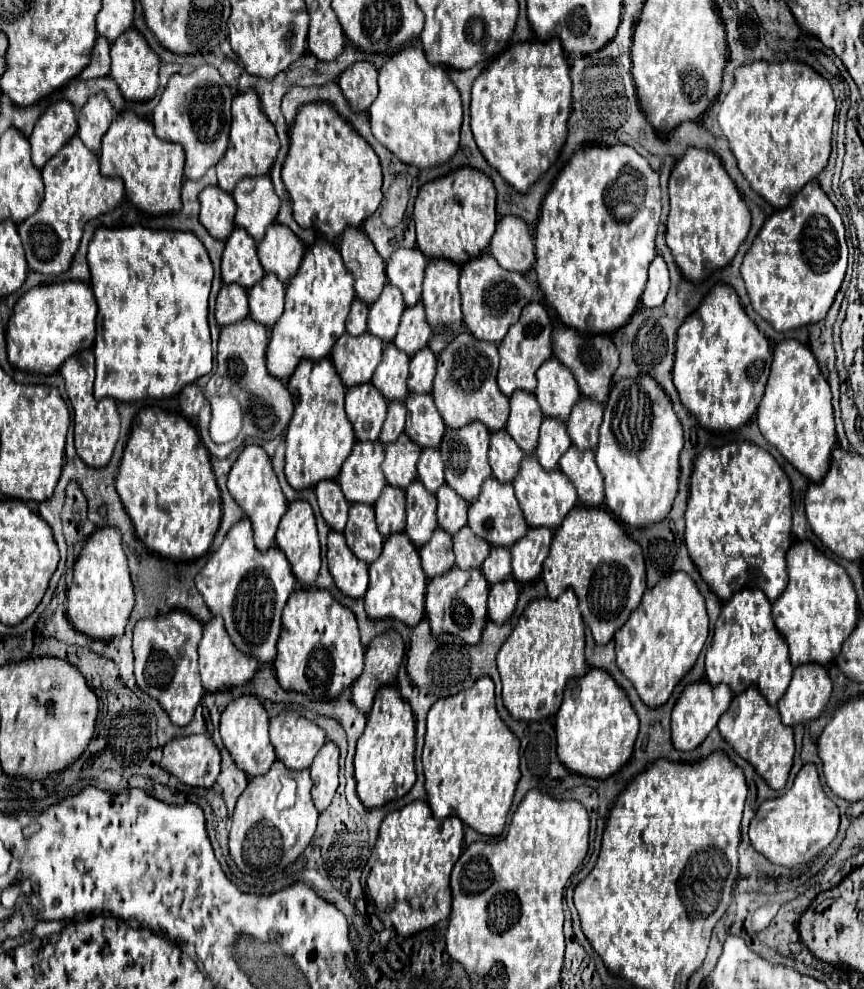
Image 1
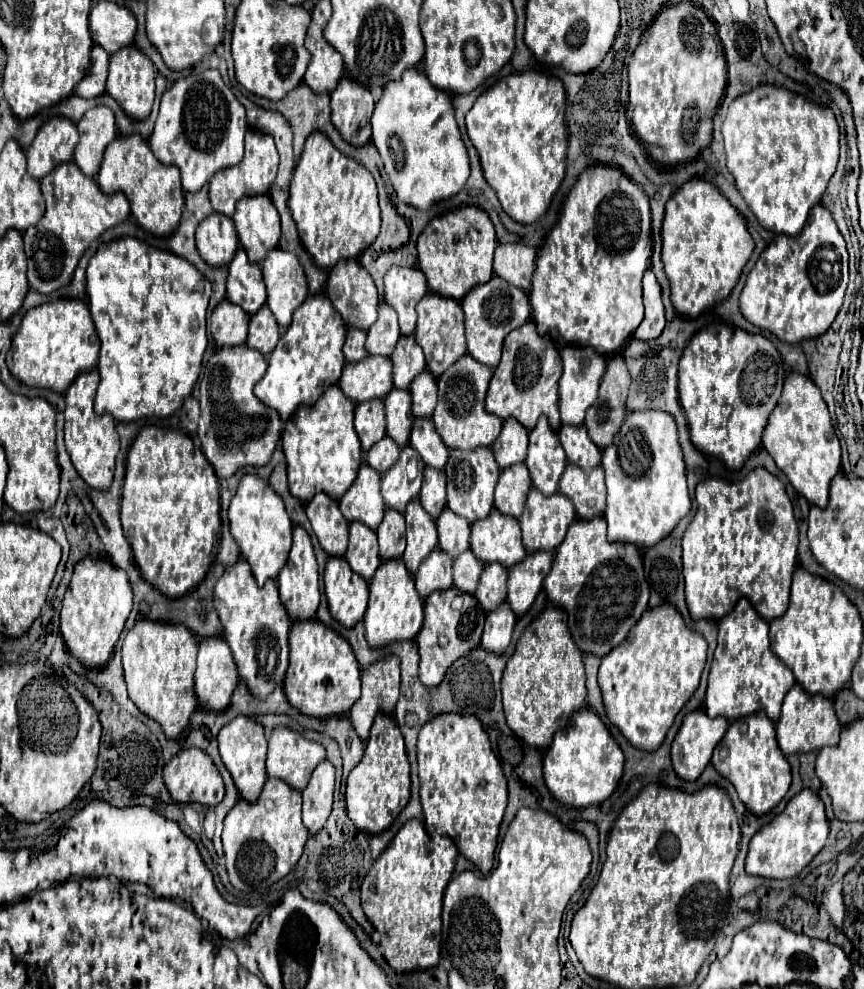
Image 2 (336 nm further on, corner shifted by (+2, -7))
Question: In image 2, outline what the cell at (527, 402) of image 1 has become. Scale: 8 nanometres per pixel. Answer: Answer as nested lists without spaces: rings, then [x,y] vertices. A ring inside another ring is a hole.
[[[505,420],[503,422],[501,434],[497,436],[497,440],[491,446],[495,462],[501,470],[525,460],[525,456],[527,456],[527,434],[529,432],[525,428],[521,428],[517,424],[517,420]]]

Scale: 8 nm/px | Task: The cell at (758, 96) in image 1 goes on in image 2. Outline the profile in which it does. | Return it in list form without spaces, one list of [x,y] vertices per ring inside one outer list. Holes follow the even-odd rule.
[[[757,86],[733,100],[721,132],[725,140],[727,170],[733,174],[735,184],[757,222],[775,234],[797,236],[805,226],[811,208],[821,202],[821,196],[837,168],[839,126],[833,112],[825,106],[811,104],[785,88]]]

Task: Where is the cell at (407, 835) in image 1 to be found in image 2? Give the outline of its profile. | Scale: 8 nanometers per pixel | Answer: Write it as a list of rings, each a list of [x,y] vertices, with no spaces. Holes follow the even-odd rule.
[[[407,820],[405,826],[397,832],[385,852],[375,860],[373,868],[367,872],[361,890],[361,904],[365,910],[367,920],[373,924],[375,932],[379,934],[379,948],[383,958],[395,972],[413,972],[423,968],[433,968],[439,964],[439,950],[441,950],[441,902],[447,882],[455,870],[457,846],[447,840],[437,844],[427,832],[421,820]]]

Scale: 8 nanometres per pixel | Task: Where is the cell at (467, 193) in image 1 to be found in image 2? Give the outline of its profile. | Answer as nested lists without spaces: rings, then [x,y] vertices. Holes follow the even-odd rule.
[[[463,206],[447,216],[431,220],[417,240],[417,266],[427,276],[427,284],[439,296],[461,300],[473,286],[485,284],[493,276],[495,228],[489,216],[475,206]]]

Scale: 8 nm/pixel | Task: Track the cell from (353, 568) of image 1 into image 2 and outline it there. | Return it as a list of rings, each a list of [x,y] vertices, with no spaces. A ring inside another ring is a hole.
[[[329,558],[323,574],[325,596],[331,616],[347,628],[353,628],[365,614],[369,588],[357,576],[345,558]]]

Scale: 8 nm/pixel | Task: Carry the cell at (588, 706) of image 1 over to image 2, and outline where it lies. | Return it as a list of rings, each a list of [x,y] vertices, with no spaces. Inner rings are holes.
[[[591,710],[575,712],[567,730],[553,736],[543,764],[543,778],[549,792],[565,806],[587,808],[605,802],[617,788],[623,774],[623,752],[611,738],[607,726]]]

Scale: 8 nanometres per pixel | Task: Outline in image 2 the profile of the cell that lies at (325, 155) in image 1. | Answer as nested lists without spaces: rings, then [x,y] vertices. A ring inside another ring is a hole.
[[[313,132],[291,180],[289,210],[305,250],[319,268],[333,268],[339,260],[359,258],[377,238],[381,216],[373,174],[353,158],[337,152],[327,136]]]

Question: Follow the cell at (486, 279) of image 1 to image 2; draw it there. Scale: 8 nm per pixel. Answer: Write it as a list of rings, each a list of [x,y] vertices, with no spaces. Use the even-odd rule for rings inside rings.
[[[493,276],[487,284],[475,286],[463,300],[461,308],[465,312],[465,338],[467,338],[467,352],[479,360],[481,364],[489,364],[495,368],[501,360],[501,348],[505,336],[523,326],[529,320],[531,306],[527,300],[527,294],[509,282],[501,280],[499,276]]]

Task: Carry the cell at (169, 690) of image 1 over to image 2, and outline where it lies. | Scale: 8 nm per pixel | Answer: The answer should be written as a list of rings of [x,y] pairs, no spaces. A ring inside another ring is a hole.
[[[139,620],[123,642],[123,670],[129,698],[143,714],[161,724],[167,738],[177,738],[197,708],[193,682],[195,658],[197,638],[183,624]]]

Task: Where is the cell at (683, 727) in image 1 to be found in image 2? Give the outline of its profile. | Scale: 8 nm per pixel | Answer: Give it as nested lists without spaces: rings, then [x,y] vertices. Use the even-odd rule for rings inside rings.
[[[703,710],[689,712],[671,744],[671,760],[679,778],[695,782],[711,762],[715,746],[727,732],[725,718],[709,718]]]

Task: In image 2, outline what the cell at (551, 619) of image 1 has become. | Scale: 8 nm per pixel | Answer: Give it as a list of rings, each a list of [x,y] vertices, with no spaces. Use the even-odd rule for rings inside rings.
[[[547,608],[525,628],[507,662],[501,690],[505,718],[515,736],[533,748],[549,748],[553,734],[567,728],[565,724],[583,708],[587,696],[583,652],[569,634],[565,610]]]

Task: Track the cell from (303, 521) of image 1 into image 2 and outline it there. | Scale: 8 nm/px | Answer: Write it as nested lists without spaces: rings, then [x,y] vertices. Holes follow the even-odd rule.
[[[295,526],[293,530],[293,548],[287,560],[287,566],[281,570],[279,574],[279,596],[281,596],[281,604],[285,606],[289,618],[295,620],[311,620],[315,618],[317,606],[319,606],[319,574],[317,574],[317,560],[313,554],[313,546],[311,546],[311,538],[309,534],[301,528]]]

